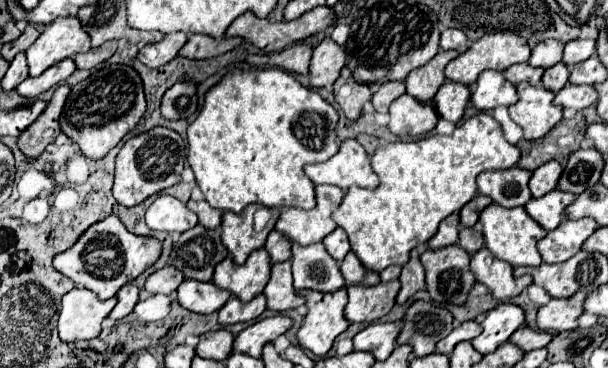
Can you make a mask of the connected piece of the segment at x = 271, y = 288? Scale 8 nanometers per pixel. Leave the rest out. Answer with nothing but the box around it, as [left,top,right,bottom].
[263,262,305,312]

